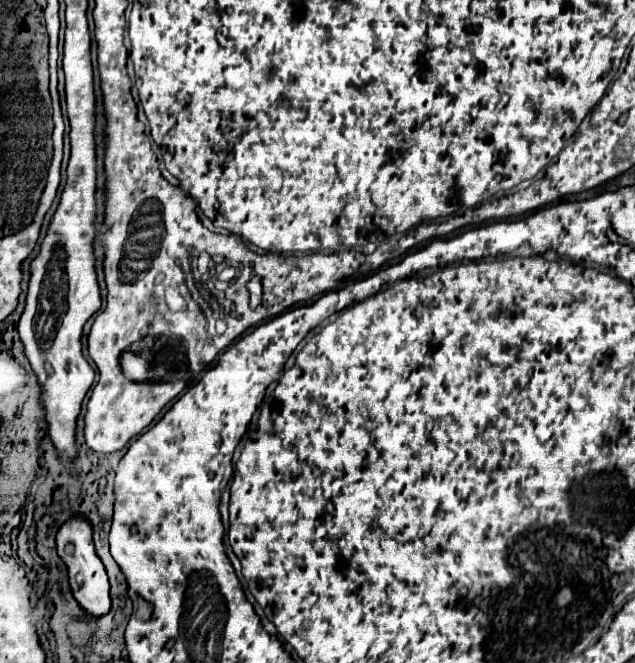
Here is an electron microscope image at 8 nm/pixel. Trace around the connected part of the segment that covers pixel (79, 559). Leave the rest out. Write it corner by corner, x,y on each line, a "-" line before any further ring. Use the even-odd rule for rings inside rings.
76,516
72,520
68,520
56,536
56,548
58,548
58,556
62,558
62,562
68,568
68,582
70,582
70,590
72,596
76,598
76,602
80,604
80,608
94,616
100,618
104,614
110,612
110,594
108,594
108,576
106,570
100,562
100,558
94,552
94,544
92,544
92,526
86,518

